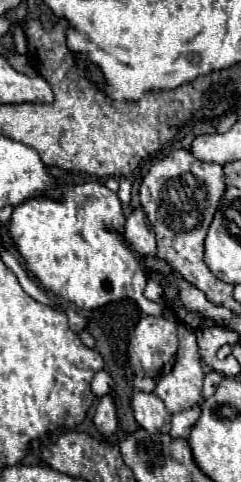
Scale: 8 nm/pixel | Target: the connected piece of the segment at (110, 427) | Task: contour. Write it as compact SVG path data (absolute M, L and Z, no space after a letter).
M108 393L100 399L100 403L96 407L96 415L94 415L94 425L104 437L108 437L116 431L118 417L116 417L116 401L114 401L112 393Z

